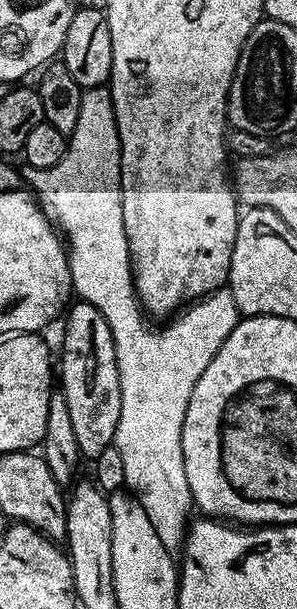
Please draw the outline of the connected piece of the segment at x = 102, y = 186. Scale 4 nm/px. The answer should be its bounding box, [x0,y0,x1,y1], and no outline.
[22,85,241,551]

